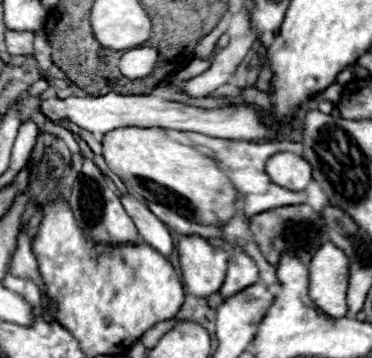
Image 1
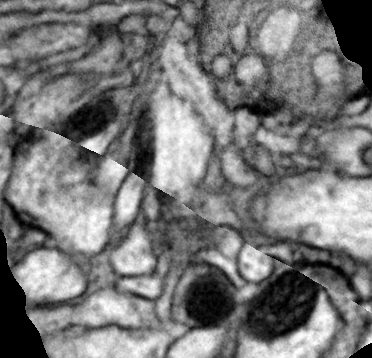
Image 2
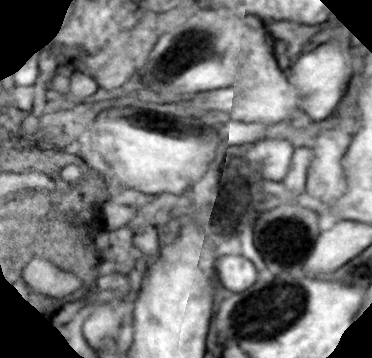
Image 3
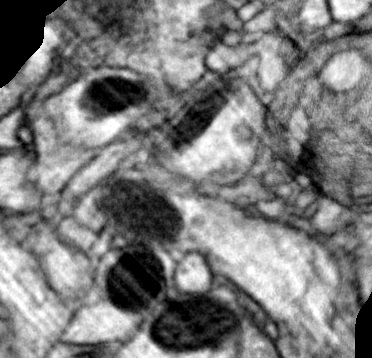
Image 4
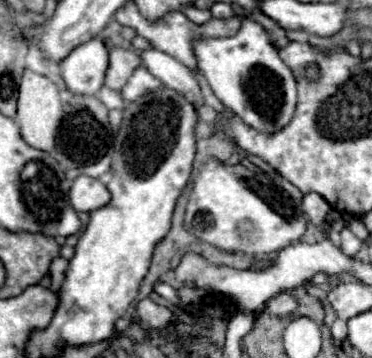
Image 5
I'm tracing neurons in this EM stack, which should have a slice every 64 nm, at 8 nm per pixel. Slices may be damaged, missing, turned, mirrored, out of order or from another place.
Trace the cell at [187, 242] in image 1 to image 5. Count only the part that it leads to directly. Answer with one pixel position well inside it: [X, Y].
[142, 83]

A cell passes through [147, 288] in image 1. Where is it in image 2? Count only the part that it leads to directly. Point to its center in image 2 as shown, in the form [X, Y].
[81, 215]

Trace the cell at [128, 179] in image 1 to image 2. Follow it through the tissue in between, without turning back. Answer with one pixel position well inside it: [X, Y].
[169, 159]

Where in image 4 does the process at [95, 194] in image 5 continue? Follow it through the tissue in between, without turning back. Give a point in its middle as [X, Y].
[193, 274]

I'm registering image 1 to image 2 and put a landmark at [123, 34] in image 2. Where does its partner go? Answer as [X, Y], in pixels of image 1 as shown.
[49, 140]

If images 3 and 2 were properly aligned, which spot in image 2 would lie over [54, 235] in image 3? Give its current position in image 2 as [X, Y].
[285, 69]

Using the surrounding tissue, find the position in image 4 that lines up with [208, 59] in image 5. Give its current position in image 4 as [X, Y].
[72, 148]

